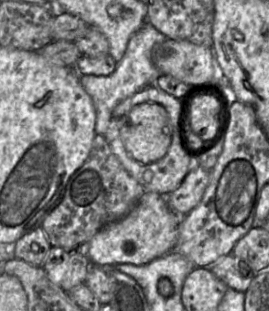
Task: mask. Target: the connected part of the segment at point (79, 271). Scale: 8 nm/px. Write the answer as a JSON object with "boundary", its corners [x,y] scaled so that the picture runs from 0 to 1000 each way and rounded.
{"boundary":[[[190,791],[156,862],[197,913],[253,942],[275,923],[316,913],[335,852],[320,823]]]}

